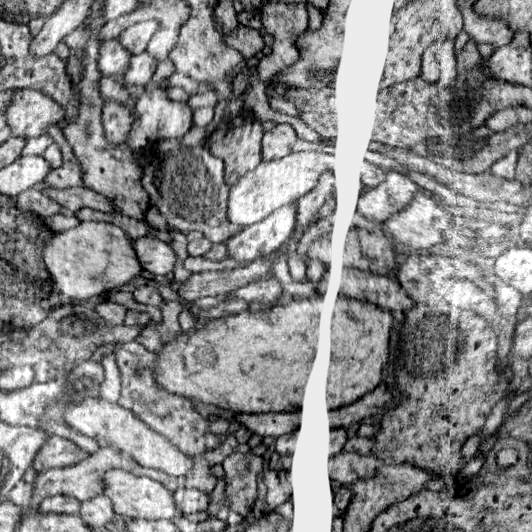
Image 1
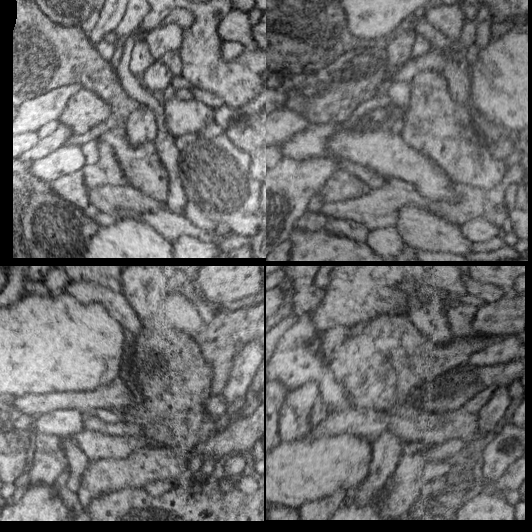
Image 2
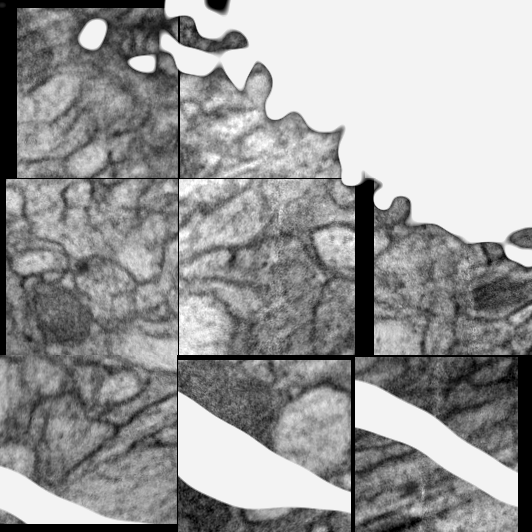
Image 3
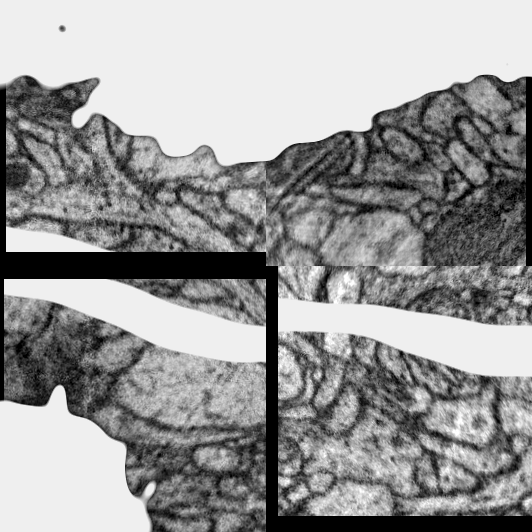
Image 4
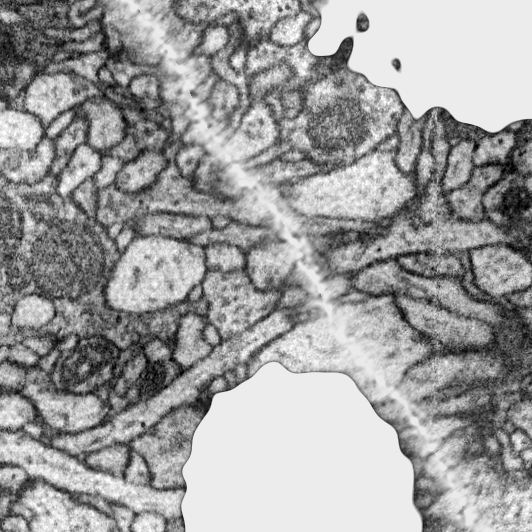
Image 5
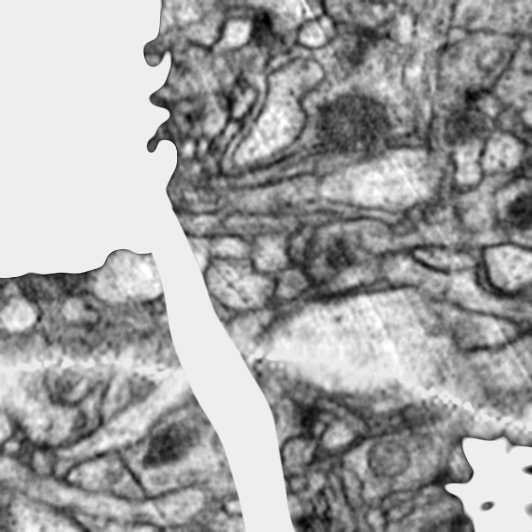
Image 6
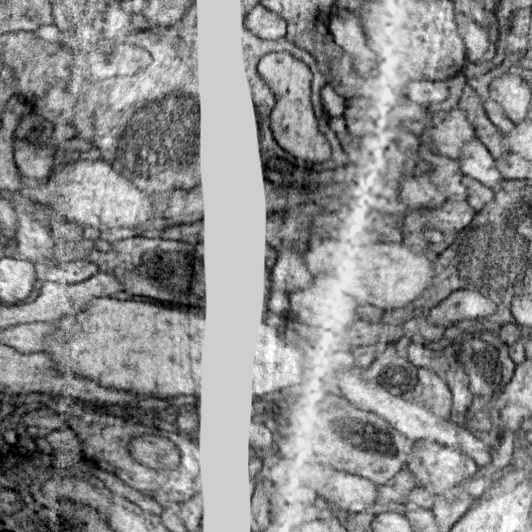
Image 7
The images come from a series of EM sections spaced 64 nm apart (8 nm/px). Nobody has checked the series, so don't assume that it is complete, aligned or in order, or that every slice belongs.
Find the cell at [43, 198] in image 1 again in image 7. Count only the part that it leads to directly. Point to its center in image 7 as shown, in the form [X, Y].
[478, 194]

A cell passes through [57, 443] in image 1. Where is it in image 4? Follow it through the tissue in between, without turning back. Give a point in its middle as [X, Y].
[451, 475]

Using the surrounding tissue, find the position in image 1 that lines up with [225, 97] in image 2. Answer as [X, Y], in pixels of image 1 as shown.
[211, 97]

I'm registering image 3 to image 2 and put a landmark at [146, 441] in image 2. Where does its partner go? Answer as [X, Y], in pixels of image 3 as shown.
[383, 451]

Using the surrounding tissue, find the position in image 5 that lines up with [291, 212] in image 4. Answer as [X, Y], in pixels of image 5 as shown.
[236, 243]

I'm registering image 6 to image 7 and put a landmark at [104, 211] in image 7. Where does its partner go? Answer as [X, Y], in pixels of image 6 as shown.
[398, 191]

